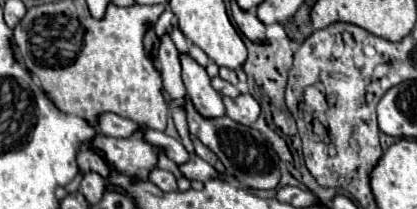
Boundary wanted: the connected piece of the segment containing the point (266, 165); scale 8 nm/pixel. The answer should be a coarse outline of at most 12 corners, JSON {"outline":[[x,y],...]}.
{"outline":[[189,96],[191,134],[235,184],[275,190],[279,156],[259,130],[205,118]]}

